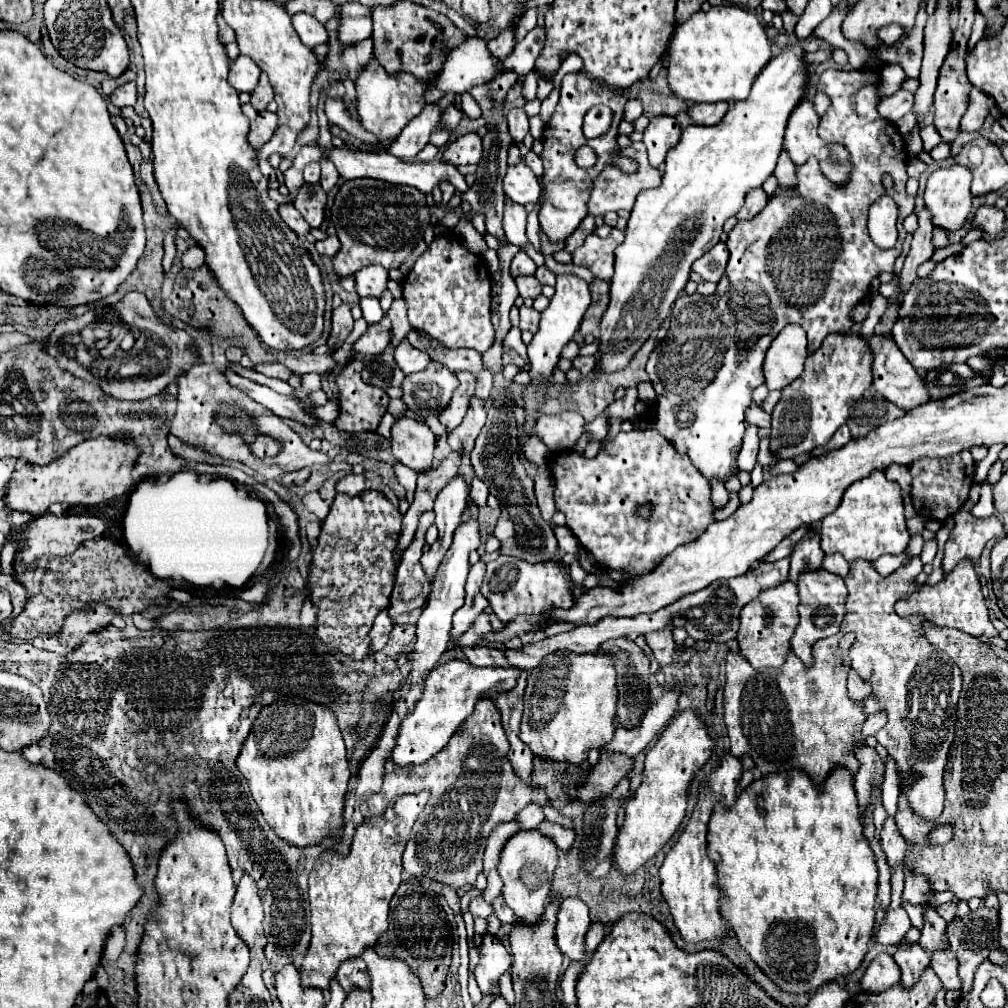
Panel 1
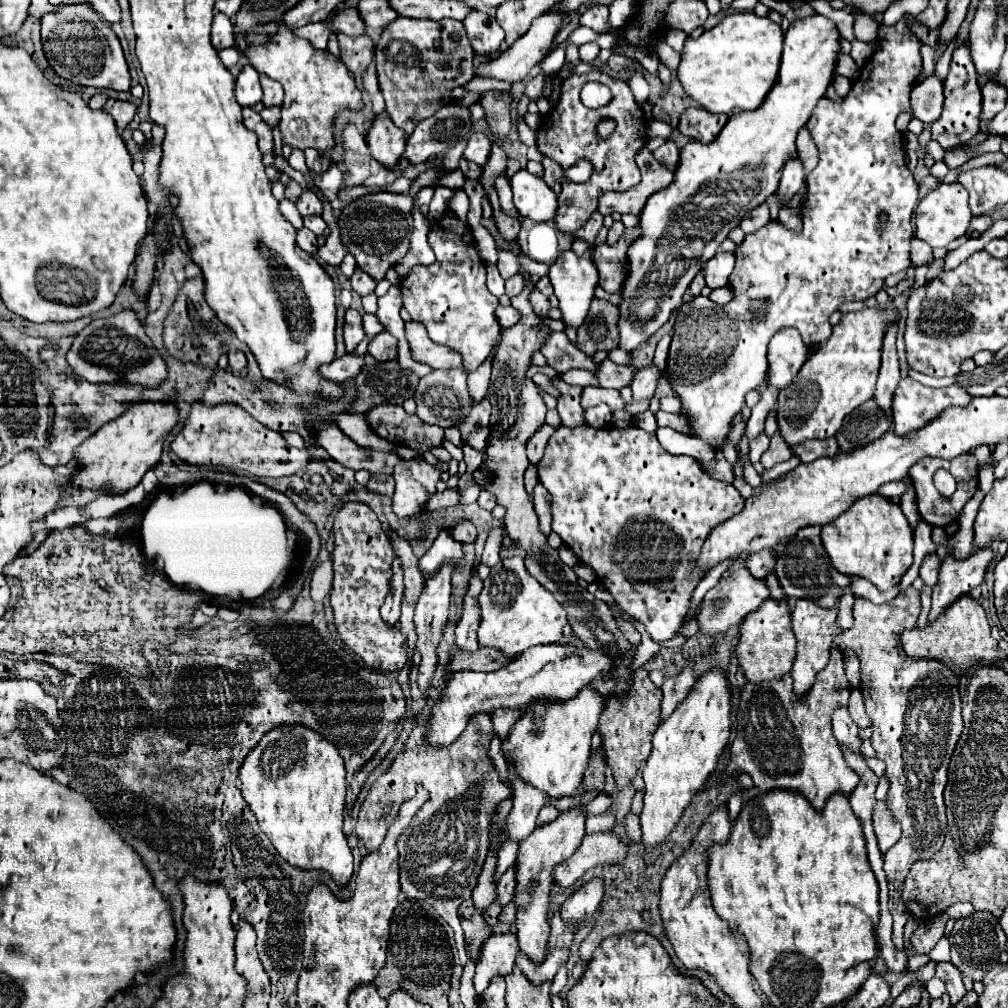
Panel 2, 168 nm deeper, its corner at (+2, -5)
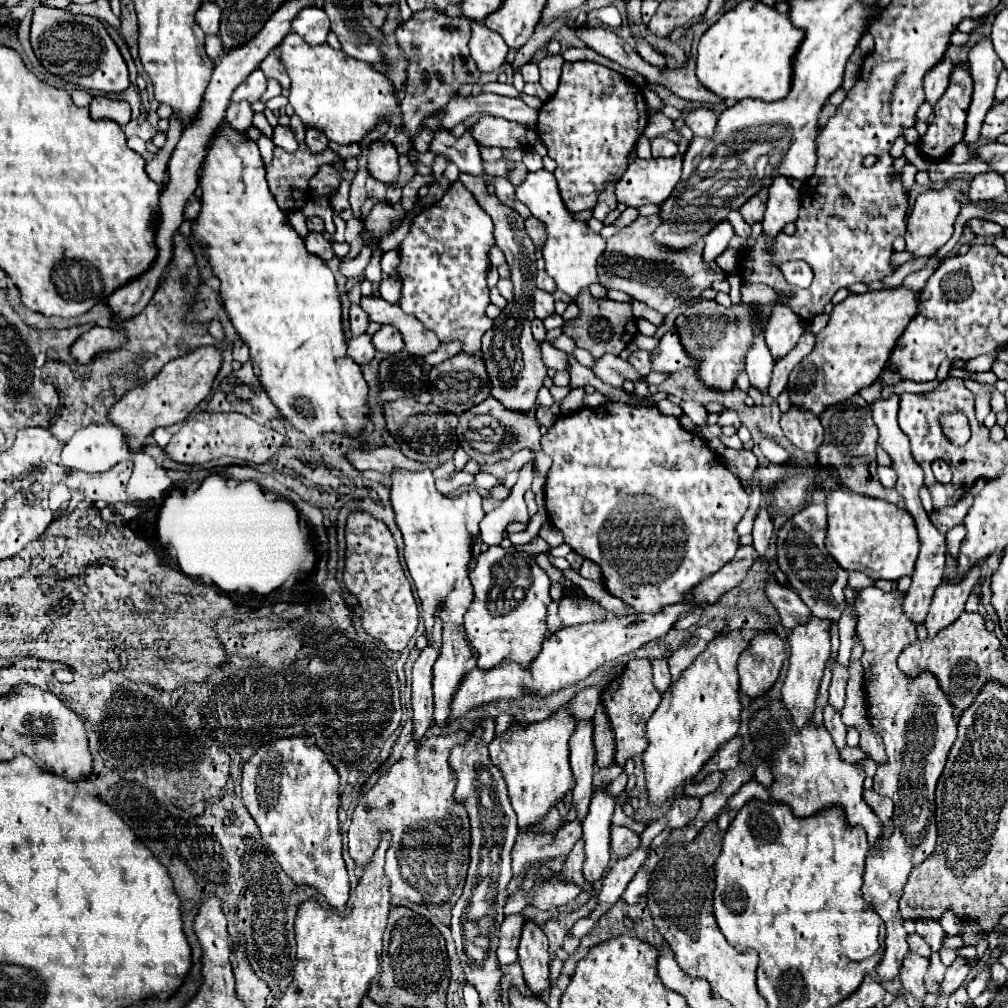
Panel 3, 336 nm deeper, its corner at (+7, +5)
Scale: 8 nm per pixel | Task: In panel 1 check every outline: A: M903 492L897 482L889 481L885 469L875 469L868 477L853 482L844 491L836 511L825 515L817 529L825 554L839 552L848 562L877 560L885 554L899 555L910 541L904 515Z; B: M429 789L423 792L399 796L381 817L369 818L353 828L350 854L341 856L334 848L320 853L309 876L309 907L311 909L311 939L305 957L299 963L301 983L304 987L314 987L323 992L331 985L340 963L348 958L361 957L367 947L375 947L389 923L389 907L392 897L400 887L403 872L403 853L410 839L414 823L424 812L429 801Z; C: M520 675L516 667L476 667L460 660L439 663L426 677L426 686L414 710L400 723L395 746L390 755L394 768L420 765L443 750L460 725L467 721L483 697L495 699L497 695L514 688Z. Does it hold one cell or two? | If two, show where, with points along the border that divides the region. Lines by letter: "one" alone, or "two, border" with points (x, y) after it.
A: one
B: one
C: one

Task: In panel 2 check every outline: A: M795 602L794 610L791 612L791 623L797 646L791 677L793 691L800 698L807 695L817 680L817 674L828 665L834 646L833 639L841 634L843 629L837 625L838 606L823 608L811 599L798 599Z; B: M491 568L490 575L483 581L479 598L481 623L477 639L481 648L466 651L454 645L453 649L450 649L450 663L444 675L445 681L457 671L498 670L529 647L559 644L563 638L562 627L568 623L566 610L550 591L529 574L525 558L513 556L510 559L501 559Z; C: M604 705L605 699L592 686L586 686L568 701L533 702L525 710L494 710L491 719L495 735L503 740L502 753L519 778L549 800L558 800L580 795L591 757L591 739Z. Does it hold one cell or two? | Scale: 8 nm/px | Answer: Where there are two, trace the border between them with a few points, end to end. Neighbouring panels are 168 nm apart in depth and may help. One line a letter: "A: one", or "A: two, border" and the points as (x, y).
A: one
B: two, border (481, 648), (496, 648), (508, 660)
C: two, border (523, 710), (512, 725), (503, 740)

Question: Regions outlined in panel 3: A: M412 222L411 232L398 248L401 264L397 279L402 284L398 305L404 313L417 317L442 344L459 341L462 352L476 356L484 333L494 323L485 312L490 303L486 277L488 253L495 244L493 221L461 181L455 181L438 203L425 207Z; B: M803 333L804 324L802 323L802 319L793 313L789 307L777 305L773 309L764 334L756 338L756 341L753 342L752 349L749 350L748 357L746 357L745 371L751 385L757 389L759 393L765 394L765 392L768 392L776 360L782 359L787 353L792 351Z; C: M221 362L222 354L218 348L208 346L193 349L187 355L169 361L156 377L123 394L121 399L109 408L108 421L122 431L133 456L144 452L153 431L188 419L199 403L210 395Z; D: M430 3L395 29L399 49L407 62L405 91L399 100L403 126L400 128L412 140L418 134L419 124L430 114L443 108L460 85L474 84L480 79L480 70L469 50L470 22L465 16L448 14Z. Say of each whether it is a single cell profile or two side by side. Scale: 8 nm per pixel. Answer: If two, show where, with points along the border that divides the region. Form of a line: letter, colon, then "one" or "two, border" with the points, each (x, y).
A: one
B: two, border (763, 335), (764, 342), (775, 360)
C: one
D: one

